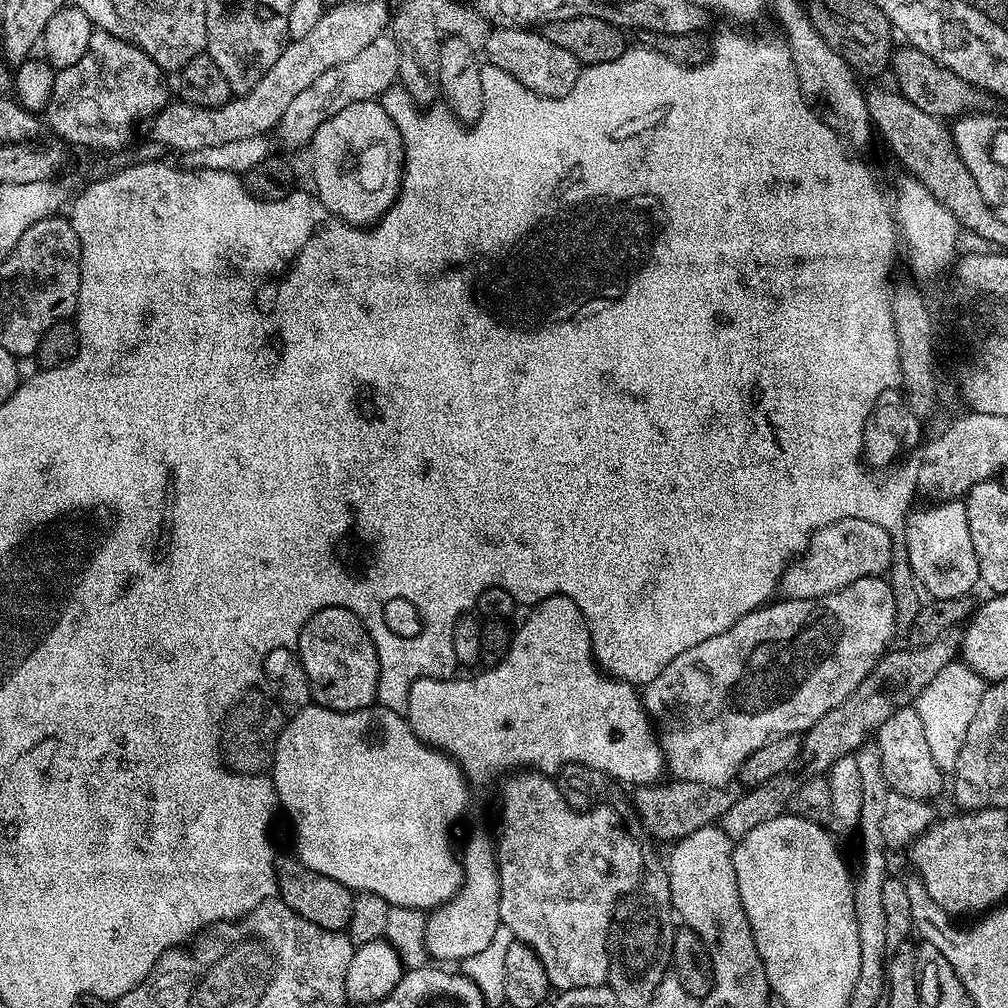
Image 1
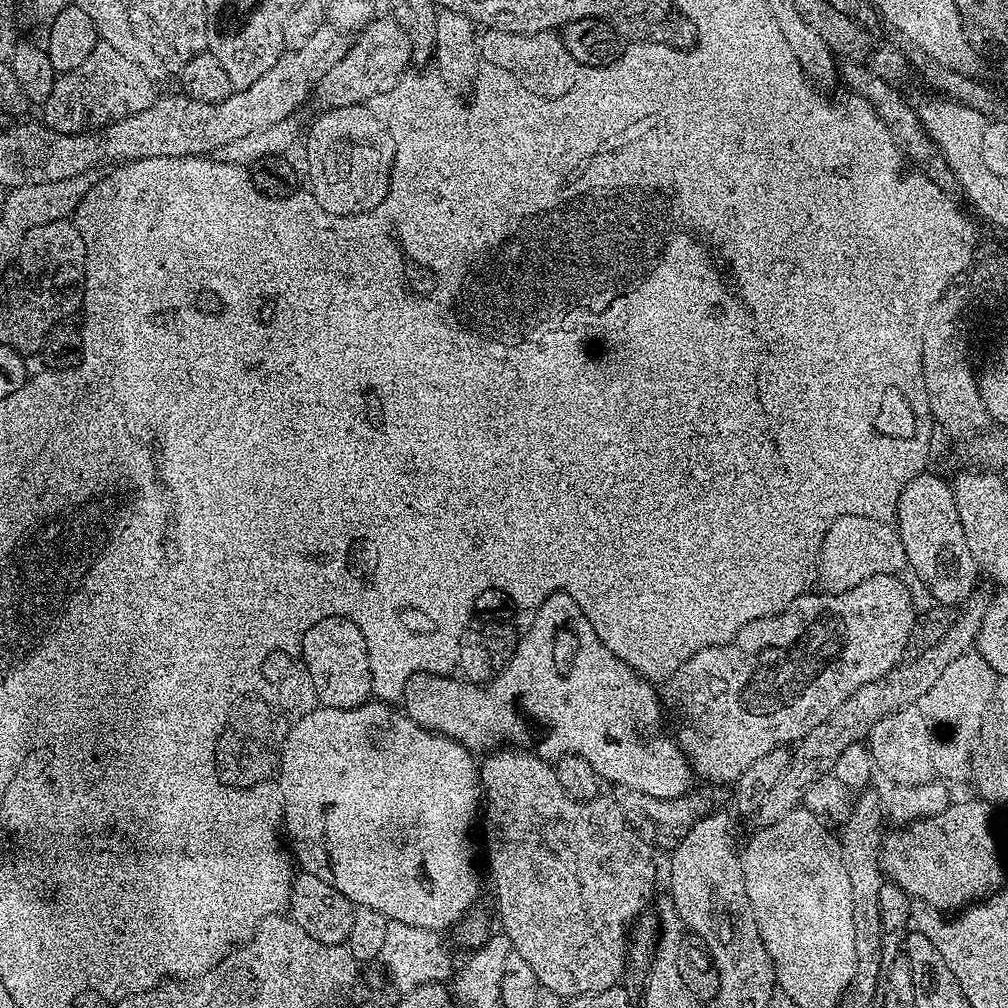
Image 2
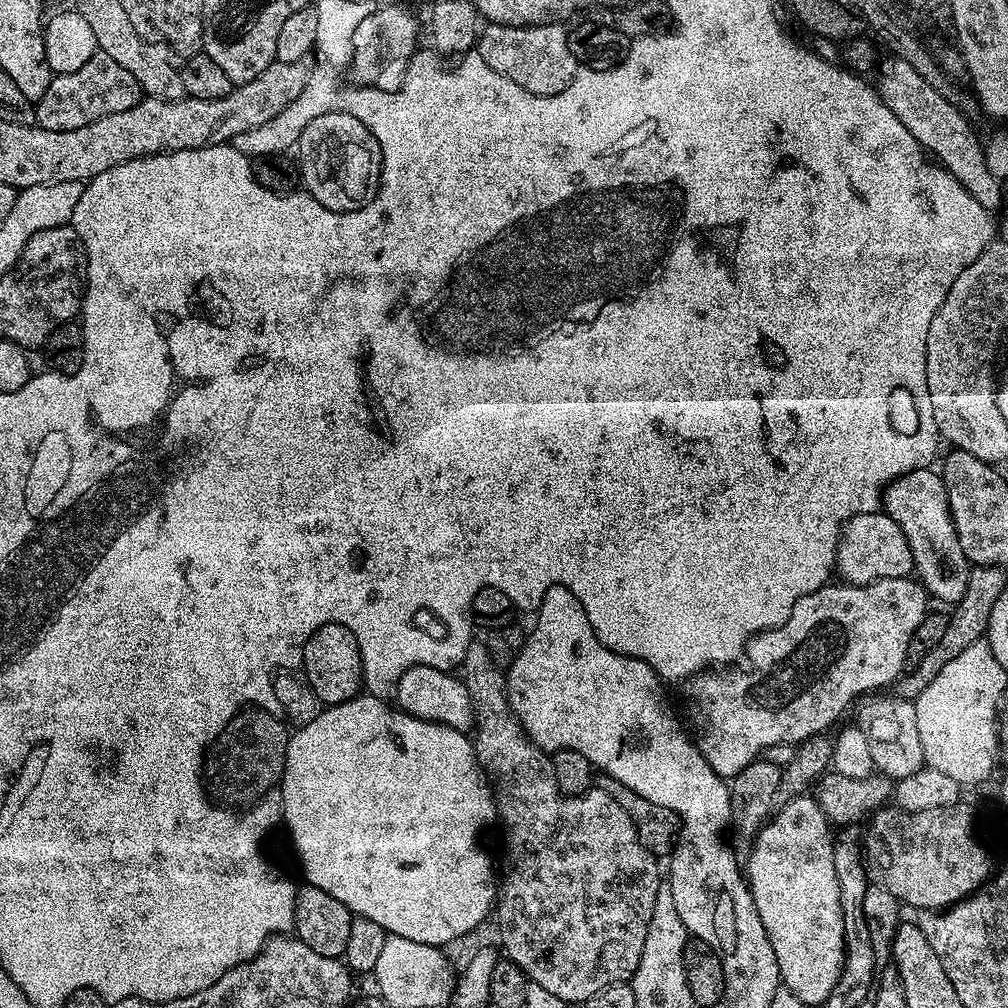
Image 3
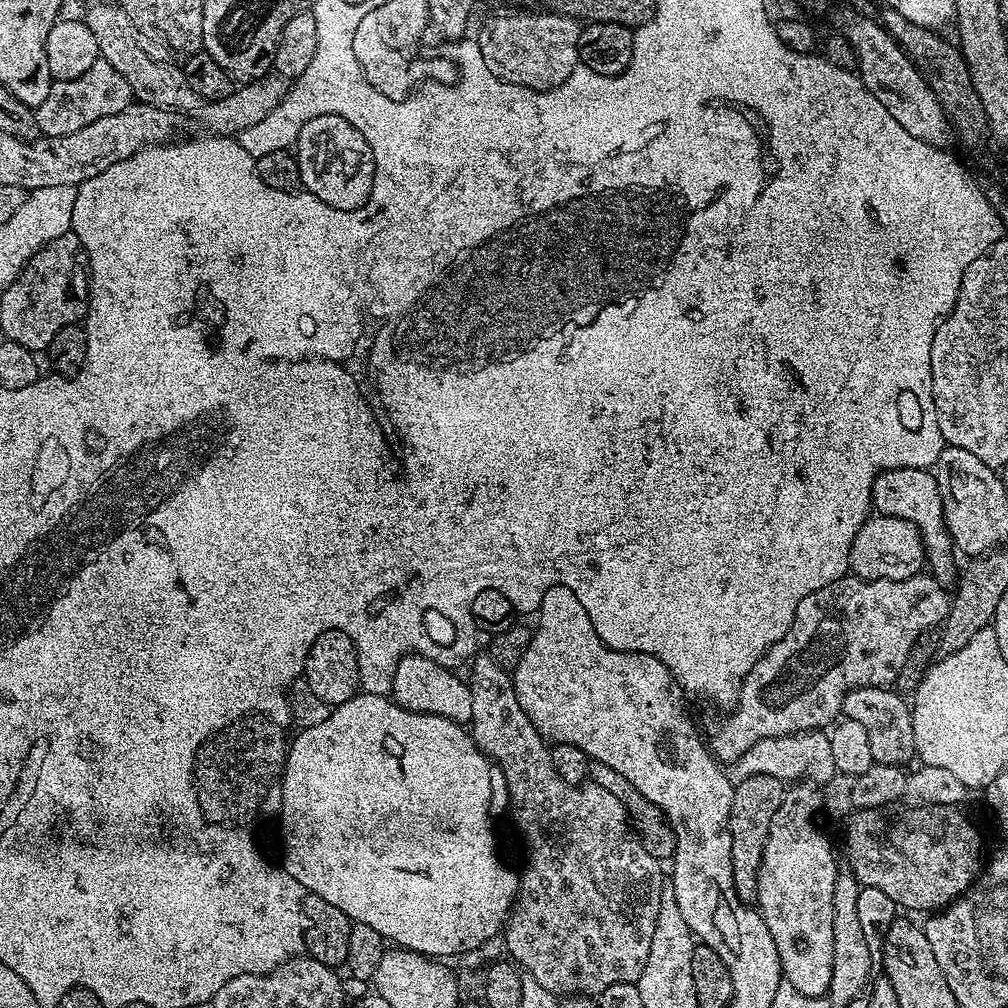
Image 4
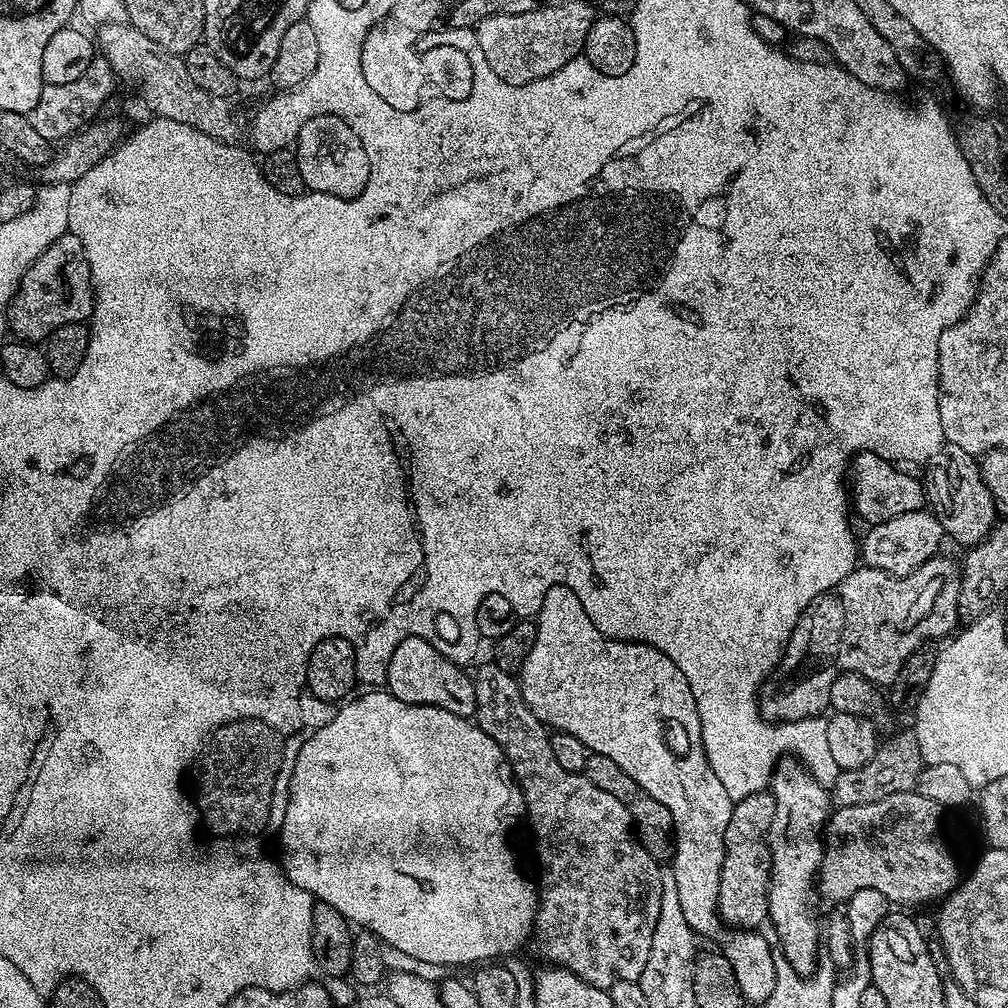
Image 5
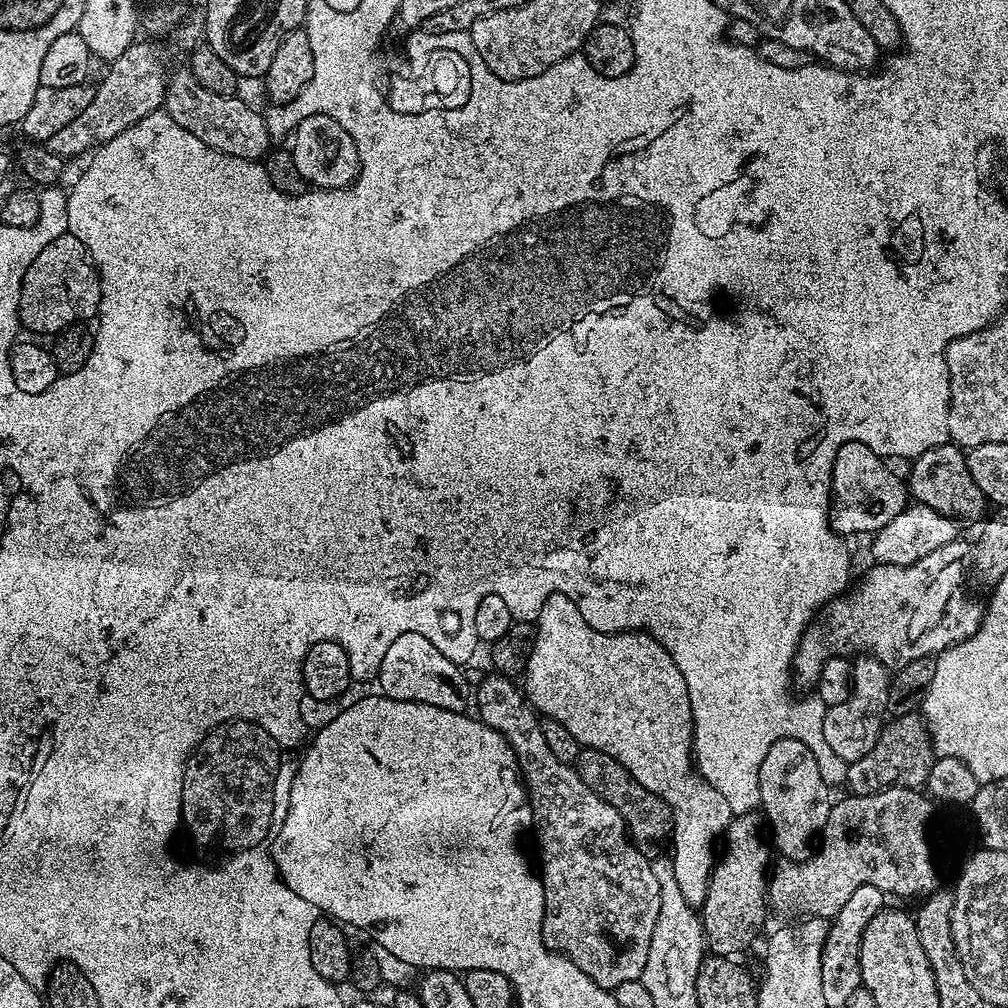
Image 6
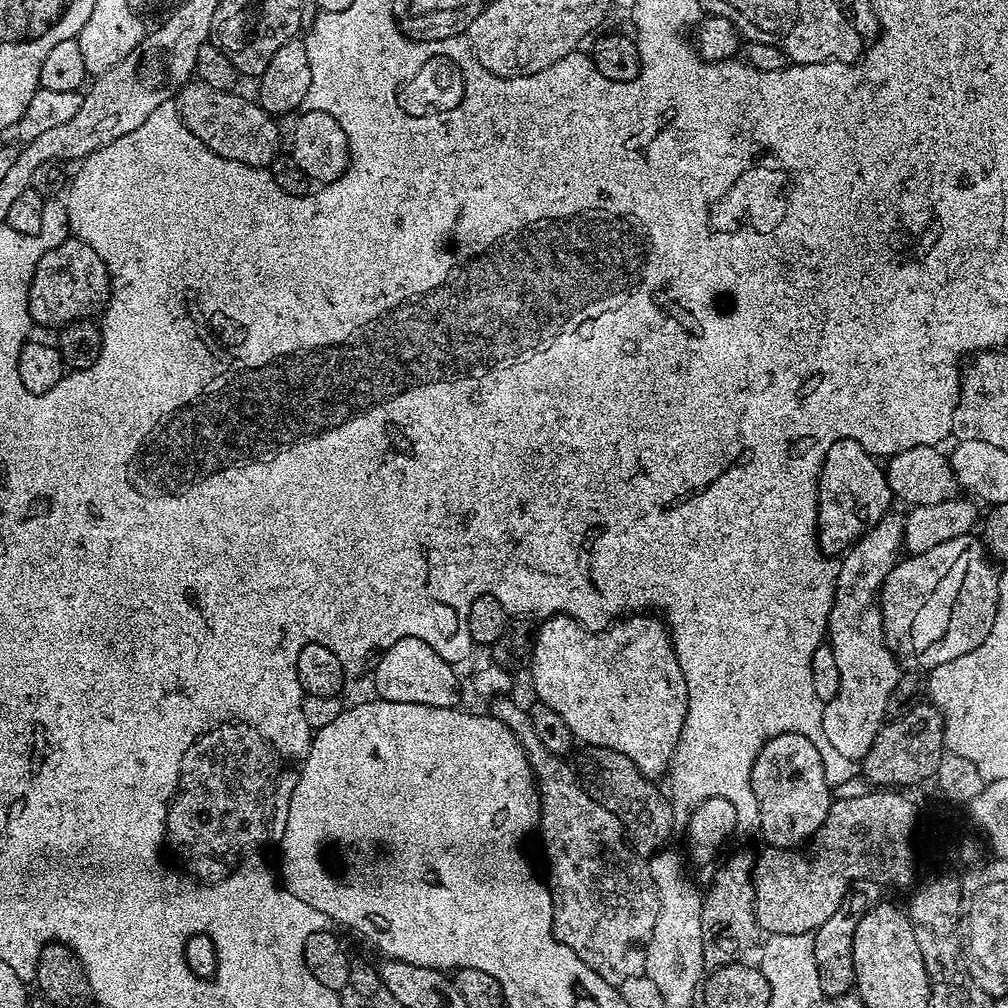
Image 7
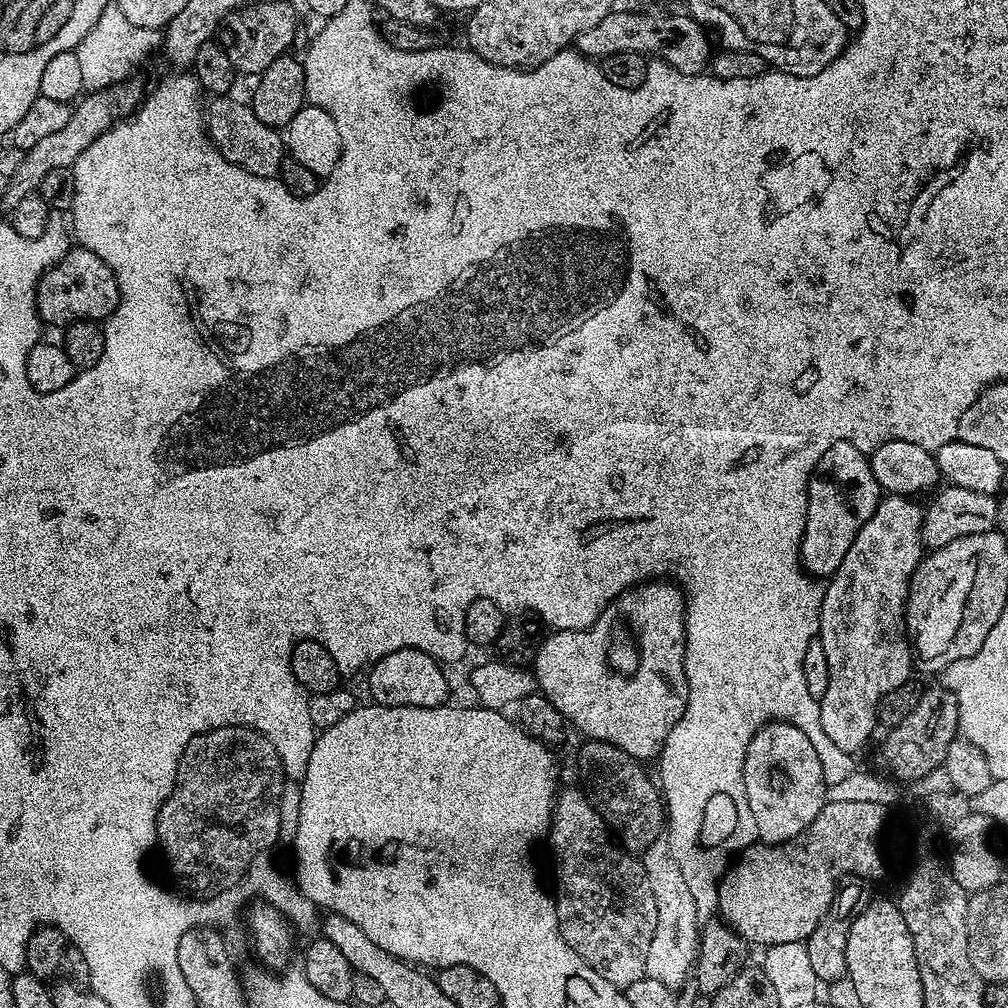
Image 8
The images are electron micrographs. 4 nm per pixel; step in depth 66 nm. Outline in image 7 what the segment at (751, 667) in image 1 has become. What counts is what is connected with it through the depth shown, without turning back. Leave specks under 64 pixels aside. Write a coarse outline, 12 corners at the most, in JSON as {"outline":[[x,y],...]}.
{"outline":[[983,539],[905,555],[884,642],[931,670],[982,646],[1001,569]]}

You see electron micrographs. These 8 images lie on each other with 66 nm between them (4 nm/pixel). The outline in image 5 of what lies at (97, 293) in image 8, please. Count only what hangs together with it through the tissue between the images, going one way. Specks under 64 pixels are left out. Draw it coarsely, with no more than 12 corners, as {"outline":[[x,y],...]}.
{"outline":[[57,238],[8,307],[11,335],[44,342],[92,314],[82,242]]}

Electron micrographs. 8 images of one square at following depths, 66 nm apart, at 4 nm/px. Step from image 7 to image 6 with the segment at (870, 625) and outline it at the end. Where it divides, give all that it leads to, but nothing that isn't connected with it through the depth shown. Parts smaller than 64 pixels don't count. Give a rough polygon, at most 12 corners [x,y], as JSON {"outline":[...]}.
{"outline":[[857,655],[847,698],[825,711],[822,734],[849,762],[874,750],[889,669]]}

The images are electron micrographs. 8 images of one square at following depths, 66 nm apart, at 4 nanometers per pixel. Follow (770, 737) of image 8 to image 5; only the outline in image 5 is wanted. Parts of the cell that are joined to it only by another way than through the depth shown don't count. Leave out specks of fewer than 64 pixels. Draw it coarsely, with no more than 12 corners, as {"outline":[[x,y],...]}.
{"outline":[[795,758],[770,788],[767,919],[807,977],[816,921],[830,792]]}

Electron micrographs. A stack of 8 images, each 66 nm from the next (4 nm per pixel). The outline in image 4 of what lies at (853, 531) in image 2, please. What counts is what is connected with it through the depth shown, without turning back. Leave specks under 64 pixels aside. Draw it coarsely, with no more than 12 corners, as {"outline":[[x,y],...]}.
{"outline":[[873,515],[856,532],[851,575],[905,580],[926,568],[920,531]]}

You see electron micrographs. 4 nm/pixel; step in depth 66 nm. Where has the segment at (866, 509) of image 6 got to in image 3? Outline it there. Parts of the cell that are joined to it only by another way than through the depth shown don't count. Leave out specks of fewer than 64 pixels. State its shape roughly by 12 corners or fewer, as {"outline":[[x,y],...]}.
{"outline":[[943,475],[892,481],[882,508],[906,534],[929,597],[955,606],[970,565]]}

